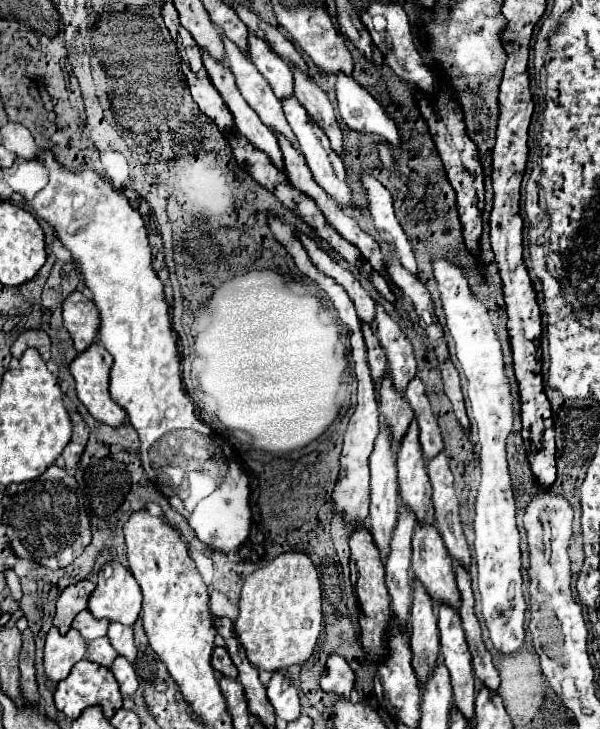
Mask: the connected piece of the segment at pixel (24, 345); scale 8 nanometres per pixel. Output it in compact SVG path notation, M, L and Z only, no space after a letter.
M41 329L25 331L25 333L21 333L21 335L15 339L15 343L13 343L13 347L11 347L11 355L13 355L13 357L21 357L23 351L29 349L29 347L35 347L35 349L43 355L43 353L49 351L51 341L49 341L47 333L43 333Z

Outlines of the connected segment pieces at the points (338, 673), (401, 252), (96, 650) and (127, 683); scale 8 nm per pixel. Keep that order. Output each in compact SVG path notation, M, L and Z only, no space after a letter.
M331 655L327 659L327 669L321 675L321 689L333 693L335 697L349 699L351 691L355 689L355 673L343 657Z
M363 175L363 187L367 189L369 209L371 209L371 215L373 215L373 221L375 221L375 227L377 227L381 239L393 247L401 265L409 273L417 275L417 261L413 255L413 243L395 217L391 193L377 179L373 179L369 175Z
M99 637L87 645L87 657L99 665L109 667L111 661L117 657L117 651L111 647L107 637Z
M117 657L111 665L111 673L115 675L119 687L121 687L121 695L131 695L137 691L137 675L131 667L131 663L125 657Z

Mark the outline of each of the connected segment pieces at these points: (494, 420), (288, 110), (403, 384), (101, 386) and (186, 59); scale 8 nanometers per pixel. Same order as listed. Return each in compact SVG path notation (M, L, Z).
M433 259L433 273L439 285L447 327L455 341L457 359L469 381L469 399L473 417L477 421L481 439L481 487L477 493L475 515L475 559L479 567L479 591L483 603L483 617L489 629L493 647L505 655L519 651L525 639L525 613L527 603L521 591L521 553L519 531L515 527L515 499L511 477L507 469L505 439L513 431L513 397L509 381L503 373L501 345L495 327L487 315L487 307L471 297L467 277L455 263L447 259Z
M295 97L283 101L283 111L285 111L285 117L299 141L299 147L301 147L301 153L305 155L307 159L307 165L313 173L313 179L315 183L333 197L333 201L341 207L351 207L353 205L353 195L351 195L351 187L347 183L347 173L345 173L345 167L343 167L343 161L341 157L331 149L329 141L327 141L327 135L319 129L319 125L315 125L315 121L311 121L311 117L307 117L307 111L299 105L299 101L295 101Z
M377 305L375 317L377 317L377 337L387 353L387 365L389 365L387 369L391 381L399 393L405 393L409 381L415 377L413 347L401 333L399 325L385 313L381 305Z
M93 341L83 353L77 353L69 369L75 379L77 397L89 413L107 425L123 425L125 409L109 397L107 373L111 369L111 355L107 349L99 341Z
M167 1L167 3L163 5L161 13L163 13L165 25L167 25L167 29L169 29L173 41L175 41L175 45L177 45L177 51L179 51L179 57L181 57L181 63L183 63L183 73L185 73L185 77L187 77L187 85L189 85L189 89L191 89L193 101L199 105L199 109L201 109L209 119L213 119L213 121L217 123L219 131L227 137L229 133L233 133L233 127L235 127L235 125L233 125L233 121L231 121L231 113L229 113L227 105L223 105L223 99L219 97L219 93L215 93L215 87L211 85L211 81L209 81L209 77L207 77L207 71L205 71L203 61L201 61L199 47L195 45L195 41L193 41L193 37L187 33L187 29L183 29L183 27L179 25L179 15L175 13L175 7L173 7L171 1Z

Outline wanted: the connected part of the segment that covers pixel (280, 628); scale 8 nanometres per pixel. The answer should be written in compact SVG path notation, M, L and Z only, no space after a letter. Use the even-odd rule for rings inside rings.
M283 553L245 579L235 633L255 667L277 671L305 663L319 639L321 621L321 583L317 569L305 553Z

